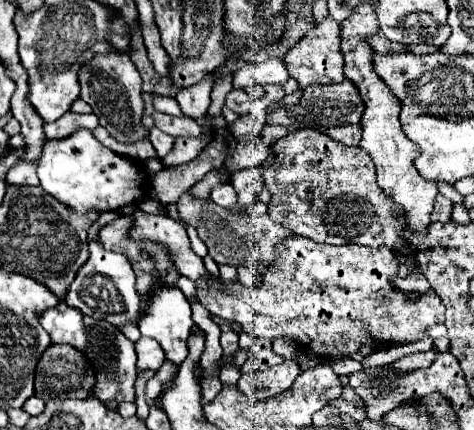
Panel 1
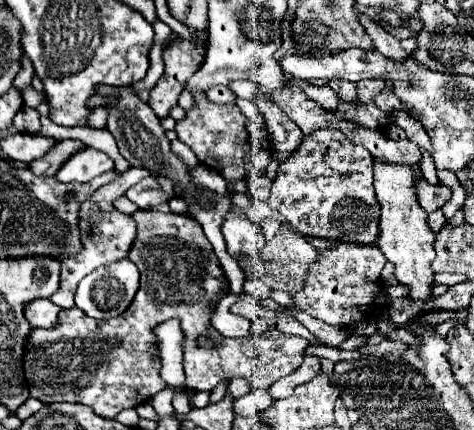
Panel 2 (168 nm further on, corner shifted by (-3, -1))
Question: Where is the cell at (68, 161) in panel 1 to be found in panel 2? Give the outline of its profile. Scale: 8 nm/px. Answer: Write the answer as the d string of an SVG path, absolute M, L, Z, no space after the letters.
M85 148L73 154L57 172L61 182L89 182L103 172L113 171L113 160L95 148Z

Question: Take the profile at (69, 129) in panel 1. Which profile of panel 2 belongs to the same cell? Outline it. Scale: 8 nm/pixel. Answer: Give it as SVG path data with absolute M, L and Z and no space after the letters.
M103 106L93 108L93 112L89 114L89 128L105 128L107 124L107 110Z

